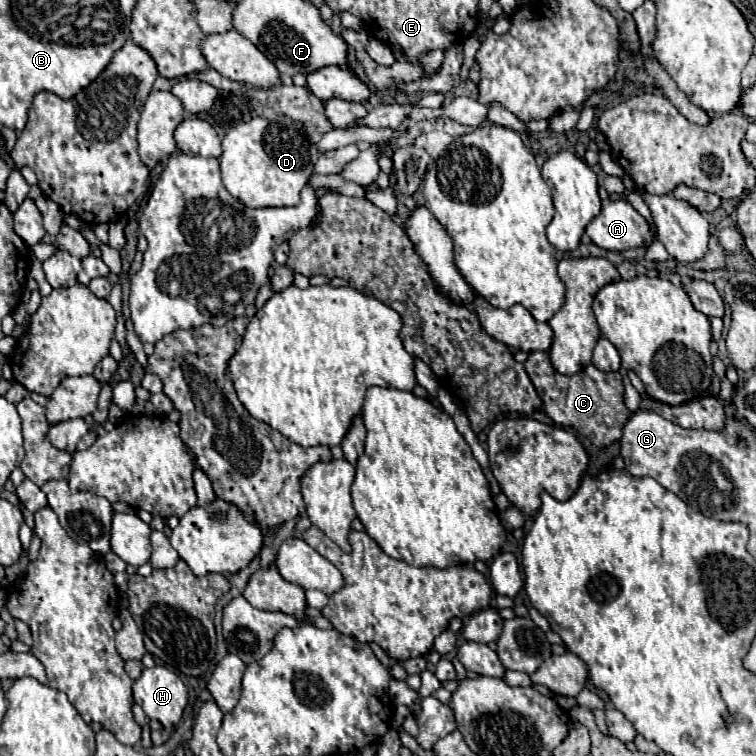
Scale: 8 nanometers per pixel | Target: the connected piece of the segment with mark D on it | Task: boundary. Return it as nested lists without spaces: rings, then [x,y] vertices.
[[[283,116],[277,120],[253,118],[237,124],[223,138],[221,176],[233,198],[247,208],[267,206],[297,206],[299,192],[313,174],[319,150],[299,122]]]

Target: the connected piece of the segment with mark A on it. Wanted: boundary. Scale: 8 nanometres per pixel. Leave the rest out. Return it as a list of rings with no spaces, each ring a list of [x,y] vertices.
[[[619,198],[603,206],[601,214],[591,220],[587,236],[605,250],[623,252],[629,248],[647,248],[655,232],[629,202]]]

